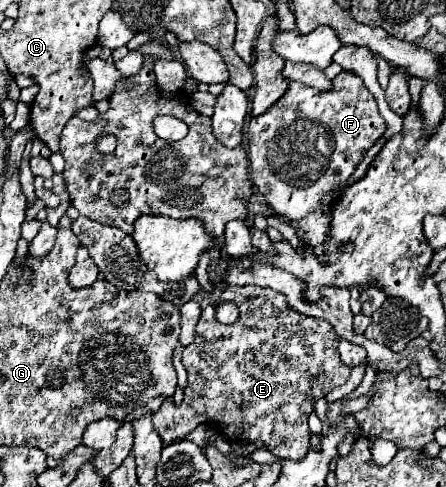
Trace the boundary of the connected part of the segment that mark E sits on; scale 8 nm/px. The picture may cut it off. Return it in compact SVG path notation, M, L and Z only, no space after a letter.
M230 285L220 293L220 301L236 303L240 317L236 323L224 325L216 319L216 305L208 305L202 311L196 327L196 339L182 351L182 365L188 371L184 399L179 406L172 401L164 401L160 405L160 409L152 415L156 431L168 445L184 437L196 425L206 423L216 431L220 427L220 433L234 443L260 439L264 447L268 447L280 459L302 459L310 441L308 415L314 409L314 403L332 389L344 385L350 377L350 369L340 361L338 355L338 335L324 319L314 319L290 309L286 297L272 289L258 285Z

